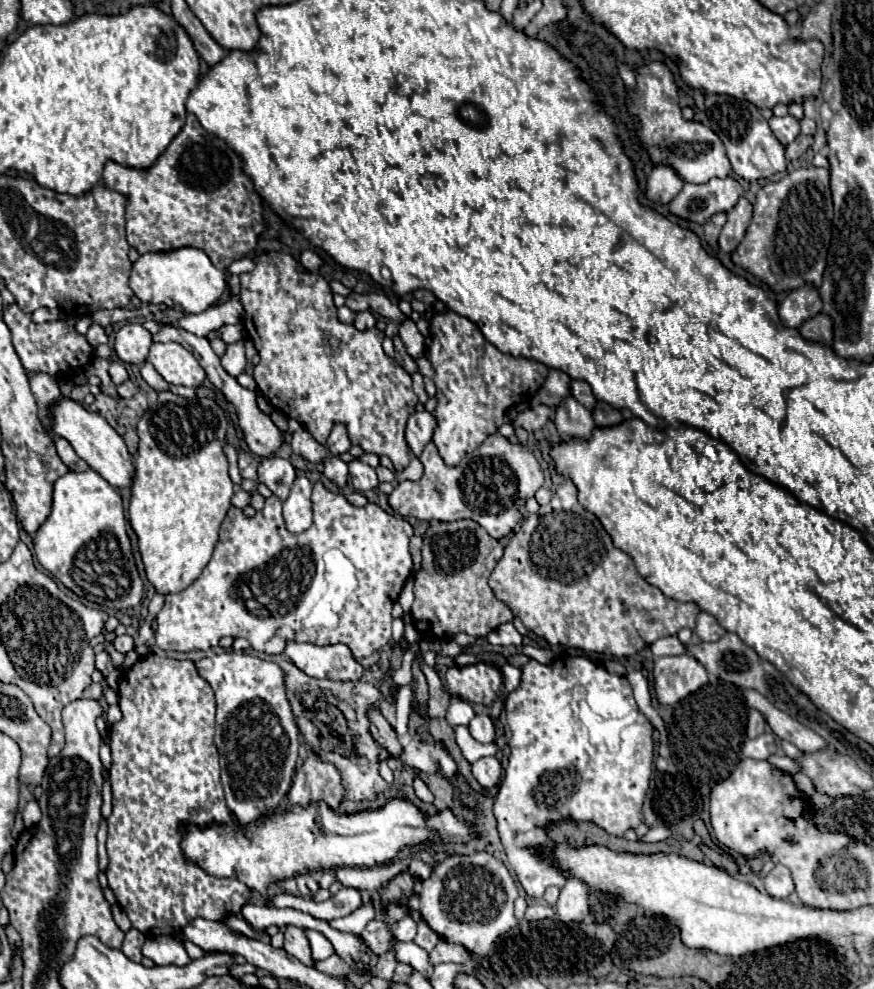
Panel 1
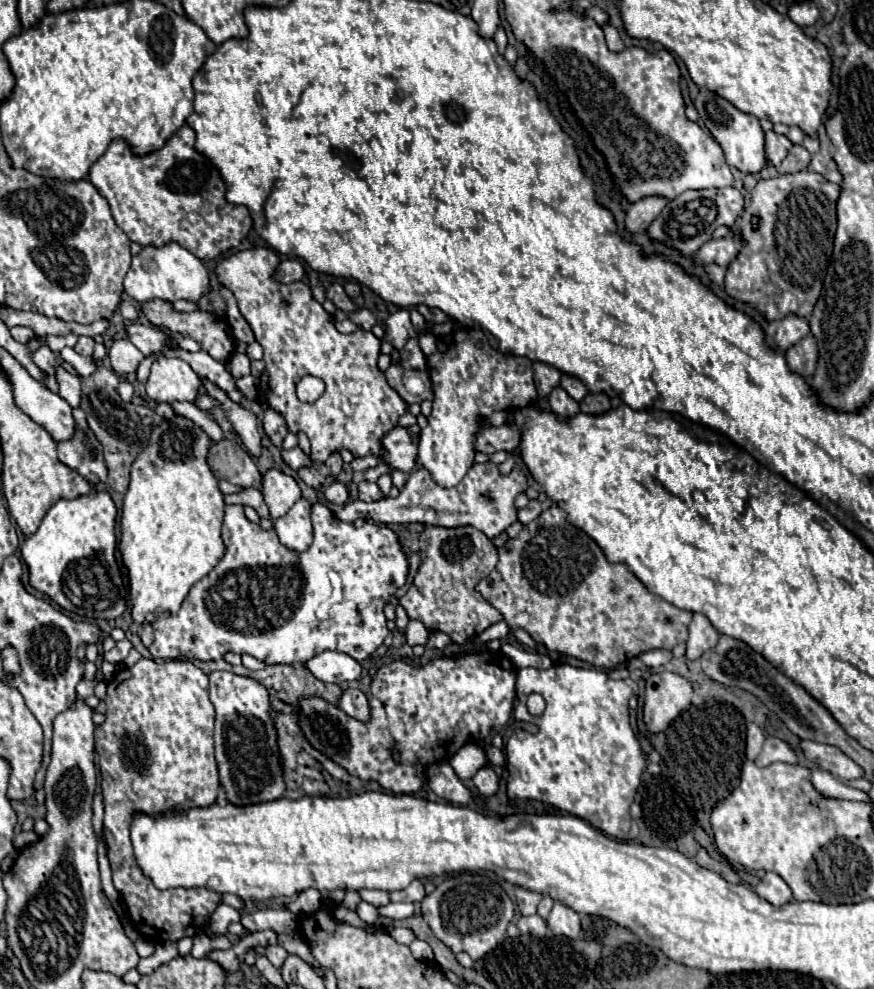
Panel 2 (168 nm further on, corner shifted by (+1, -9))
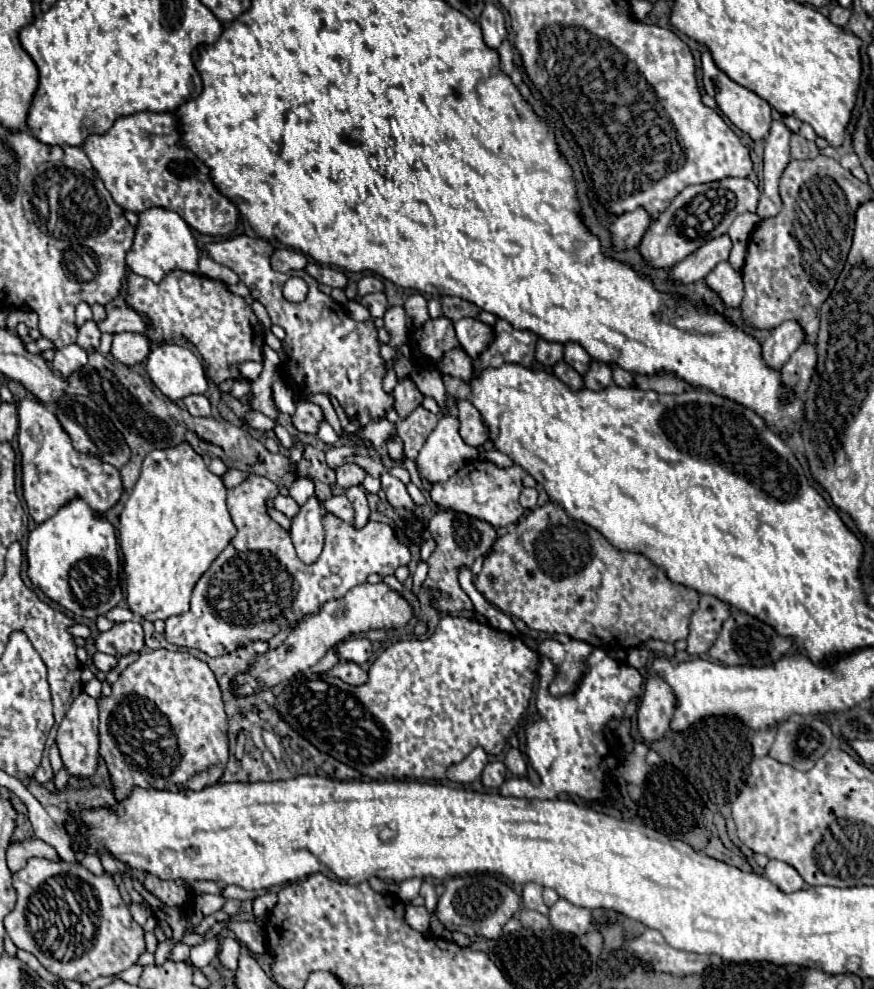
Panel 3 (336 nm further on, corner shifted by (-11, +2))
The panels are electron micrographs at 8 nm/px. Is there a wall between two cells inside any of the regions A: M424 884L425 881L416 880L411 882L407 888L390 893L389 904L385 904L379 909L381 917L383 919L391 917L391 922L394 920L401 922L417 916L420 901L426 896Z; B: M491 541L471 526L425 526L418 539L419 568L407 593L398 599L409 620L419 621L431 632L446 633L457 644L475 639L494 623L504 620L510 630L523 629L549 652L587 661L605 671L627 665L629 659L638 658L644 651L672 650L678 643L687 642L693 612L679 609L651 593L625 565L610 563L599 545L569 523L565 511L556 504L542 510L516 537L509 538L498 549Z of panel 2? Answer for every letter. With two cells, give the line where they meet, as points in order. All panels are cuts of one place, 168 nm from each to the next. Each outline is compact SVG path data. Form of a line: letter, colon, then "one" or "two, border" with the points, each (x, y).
A: two, border (390, 902), (412, 901), (418, 905)
B: two, border (497, 549), (496, 565), (475, 586), (475, 589), (503, 619)

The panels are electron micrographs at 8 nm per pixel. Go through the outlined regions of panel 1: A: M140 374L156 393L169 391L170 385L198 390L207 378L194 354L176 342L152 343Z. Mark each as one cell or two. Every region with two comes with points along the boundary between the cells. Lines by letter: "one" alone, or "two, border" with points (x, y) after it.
A: two, border (146, 361), (158, 372), (170, 384)

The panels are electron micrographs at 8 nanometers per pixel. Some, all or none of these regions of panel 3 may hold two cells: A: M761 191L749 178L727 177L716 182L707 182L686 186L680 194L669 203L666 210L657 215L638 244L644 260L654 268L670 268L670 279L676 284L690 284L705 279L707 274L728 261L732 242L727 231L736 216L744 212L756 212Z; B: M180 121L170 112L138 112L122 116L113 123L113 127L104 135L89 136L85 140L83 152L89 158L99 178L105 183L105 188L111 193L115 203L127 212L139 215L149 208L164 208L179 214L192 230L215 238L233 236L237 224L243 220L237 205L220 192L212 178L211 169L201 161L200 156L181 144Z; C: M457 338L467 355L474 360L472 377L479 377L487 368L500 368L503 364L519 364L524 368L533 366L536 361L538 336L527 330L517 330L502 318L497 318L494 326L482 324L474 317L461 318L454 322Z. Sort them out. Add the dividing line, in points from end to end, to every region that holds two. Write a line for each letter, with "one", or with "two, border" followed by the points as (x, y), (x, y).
A: two, border (726, 233), (709, 239), (670, 268)
B: one
C: two, border (492, 327), (492, 337), (476, 360)

